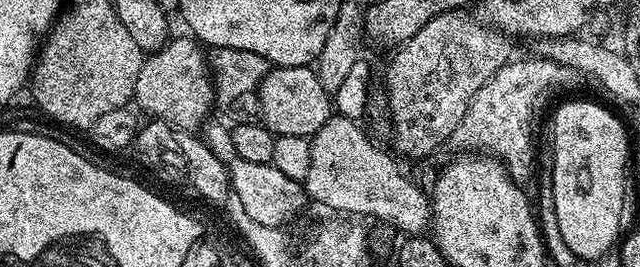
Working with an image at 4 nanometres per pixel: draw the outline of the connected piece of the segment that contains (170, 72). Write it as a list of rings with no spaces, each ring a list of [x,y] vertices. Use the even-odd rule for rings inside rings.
[[[183,33],[180,39],[168,39],[160,51],[150,52],[143,60],[141,73],[137,73],[134,106],[168,128],[198,132],[208,122],[207,114],[213,111],[215,101],[209,63],[202,50],[198,39]]]

